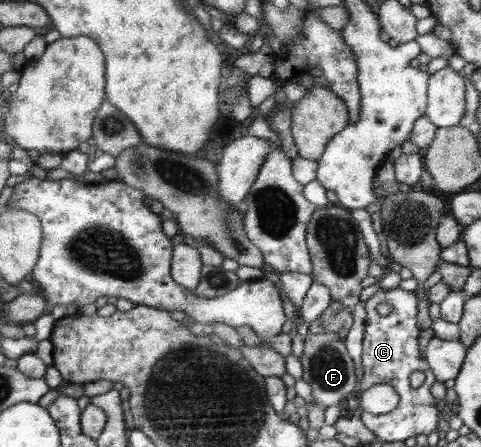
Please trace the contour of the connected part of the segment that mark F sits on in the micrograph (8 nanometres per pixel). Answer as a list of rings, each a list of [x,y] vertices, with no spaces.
[[[305,331],[304,340],[303,353],[300,357],[303,368],[302,380],[311,386],[314,402],[326,407],[339,404],[343,398],[349,397],[356,386],[353,359],[347,352],[344,338],[335,332]]]

